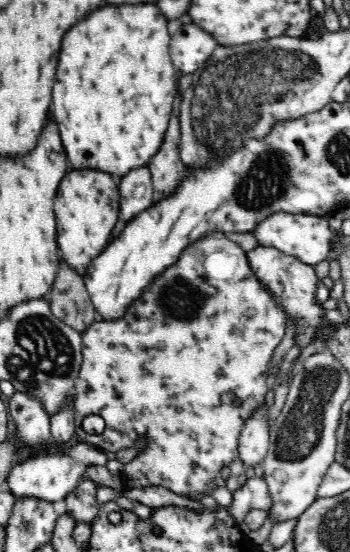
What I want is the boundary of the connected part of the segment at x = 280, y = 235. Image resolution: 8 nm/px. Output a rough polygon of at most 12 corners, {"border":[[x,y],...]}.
{"border":[[273,213],[252,233],[310,266],[328,258],[325,216]]}

